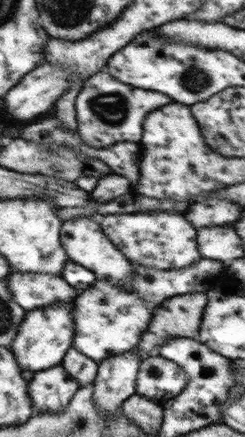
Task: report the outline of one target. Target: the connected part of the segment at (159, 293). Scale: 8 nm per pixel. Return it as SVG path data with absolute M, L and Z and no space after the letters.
M203 259L197 265L191 265L187 269L153 269L152 267L133 264L134 270L136 271L135 278L133 278L133 282L129 282L125 286L115 286L111 282L97 280L95 285L80 291L74 299L72 311L74 336L72 337L72 347L97 363L109 356L132 350L137 347L143 333L148 328L154 309L164 299L175 297L177 293L193 293L193 291L209 292L212 286L216 286L215 281L211 285L211 279L217 277L217 275L222 275L221 271L225 269L226 264L223 261L207 261L207 259Z

